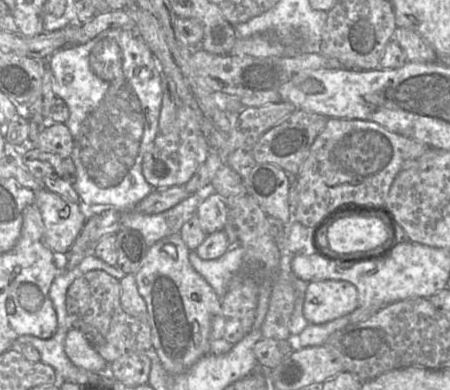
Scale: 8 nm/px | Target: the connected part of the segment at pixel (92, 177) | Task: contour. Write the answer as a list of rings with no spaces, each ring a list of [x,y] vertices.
[[[108,29],[86,43],[60,48],[46,60],[46,64],[53,74],[54,94],[63,99],[69,109],[69,118],[64,124],[73,138],[70,158],[77,175],[73,187],[80,197],[80,204],[89,215],[98,215],[110,208],[122,212],[121,226],[140,231],[148,247],[164,237],[179,233],[182,225],[196,213],[206,191],[191,193],[161,213],[144,214],[135,210],[138,203],[154,191],[154,187],[143,175],[142,160],[159,133],[158,123],[162,105],[161,69],[142,37],[135,29]]]

